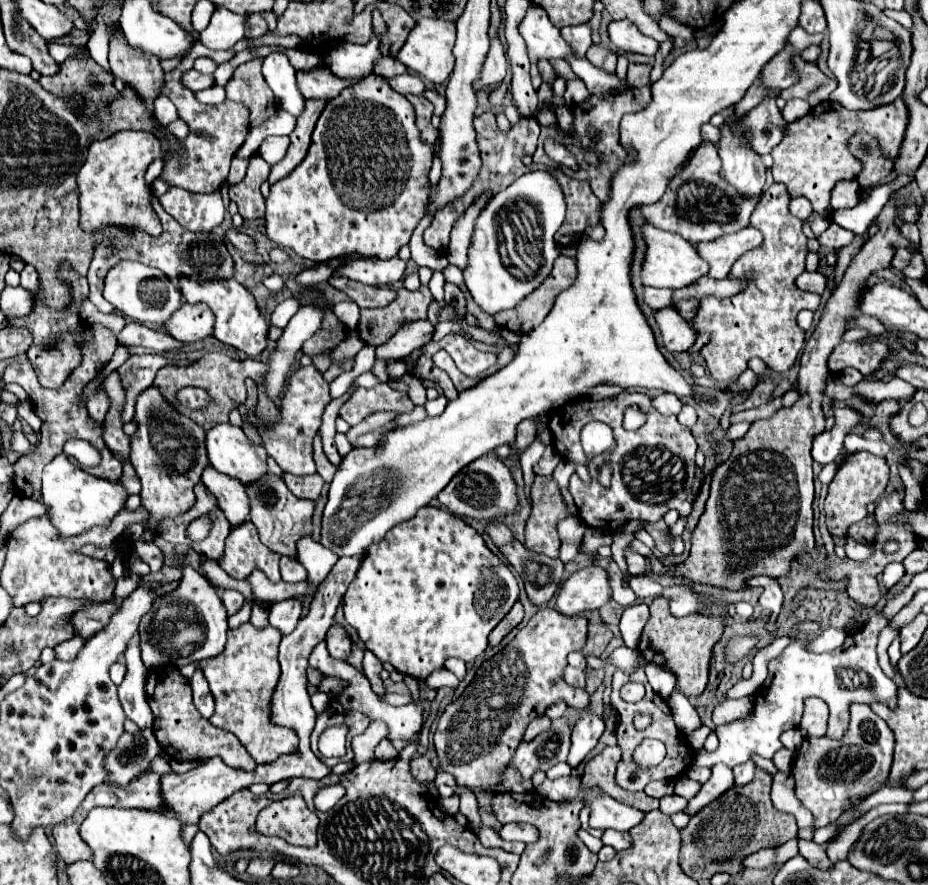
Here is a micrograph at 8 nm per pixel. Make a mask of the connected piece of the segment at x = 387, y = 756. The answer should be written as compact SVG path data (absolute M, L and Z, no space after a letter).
M382 740L375 748L375 759L377 760L391 760L398 756L398 752L394 750L394 746L390 744L390 740Z

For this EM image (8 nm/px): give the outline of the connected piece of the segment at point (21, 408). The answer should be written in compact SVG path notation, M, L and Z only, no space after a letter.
M19 402L18 404L18 415L23 418L35 432L39 432L41 429L42 422L36 415L32 404L26 402Z

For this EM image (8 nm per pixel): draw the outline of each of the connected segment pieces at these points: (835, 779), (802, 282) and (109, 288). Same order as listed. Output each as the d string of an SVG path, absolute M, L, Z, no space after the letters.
M854 704L850 708L850 726L840 740L828 736L804 738L792 764L796 780L796 798L812 812L814 828L822 828L840 818L840 808L856 794L868 792L872 784L888 780L894 752L894 732L876 716L868 704Z
M802 272L796 278L796 286L800 290L806 290L806 292L824 294L824 290L826 290L826 278L820 272Z
M140 262L116 264L106 276L104 298L124 316L152 326L162 326L164 320L168 320L168 316L172 316L172 312L176 312L182 302L182 294L174 288L168 276L164 276L164 272L160 272L158 268L144 266Z

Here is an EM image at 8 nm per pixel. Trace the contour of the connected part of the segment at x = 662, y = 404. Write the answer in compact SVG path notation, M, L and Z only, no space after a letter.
M660 394L656 396L654 400L654 408L660 412L660 414L678 414L680 408L682 408L682 402L678 400L678 396L672 396L672 394Z

